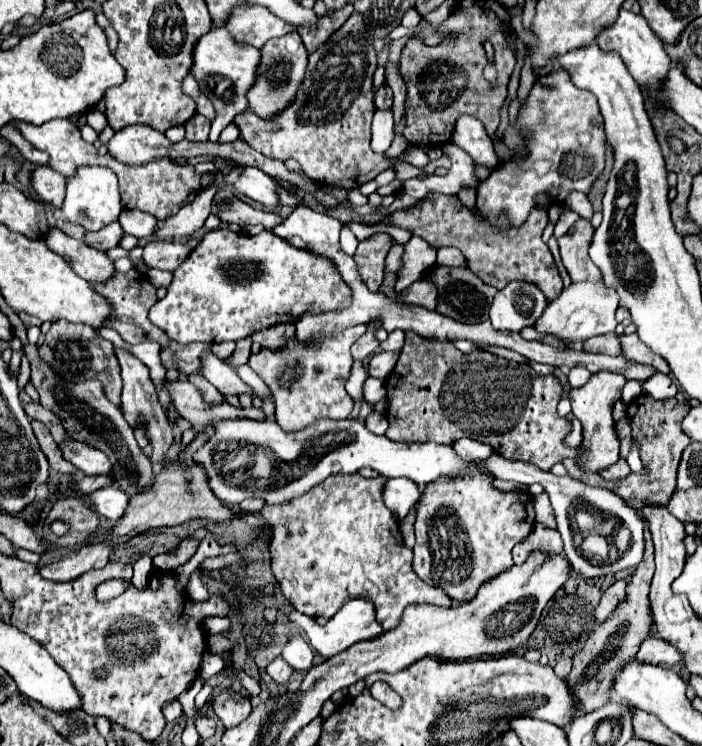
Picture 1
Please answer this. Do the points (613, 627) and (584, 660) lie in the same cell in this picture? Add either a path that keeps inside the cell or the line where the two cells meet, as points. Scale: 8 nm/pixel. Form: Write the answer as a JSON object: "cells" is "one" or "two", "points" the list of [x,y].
{"cells":"one","points":[[599,640]]}

